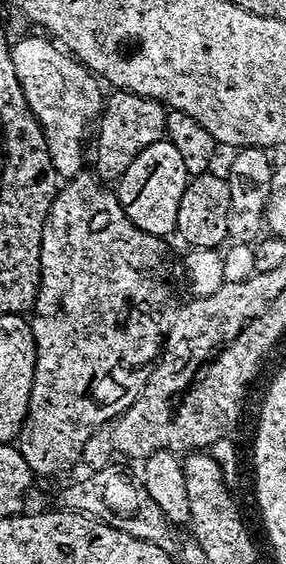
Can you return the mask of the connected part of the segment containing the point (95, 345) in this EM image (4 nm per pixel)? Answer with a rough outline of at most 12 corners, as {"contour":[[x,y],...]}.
{"contour":[[95,174],[56,191],[17,447],[55,476],[133,406],[168,241]]}

